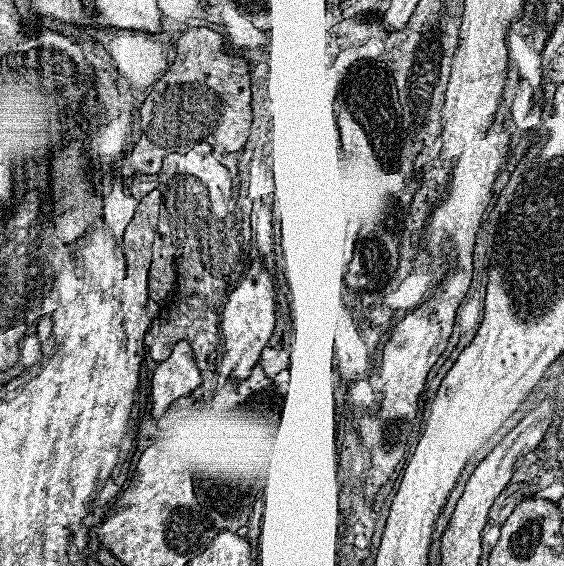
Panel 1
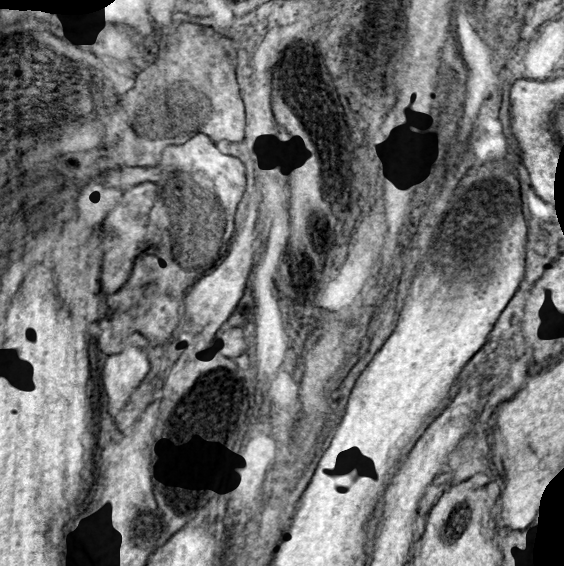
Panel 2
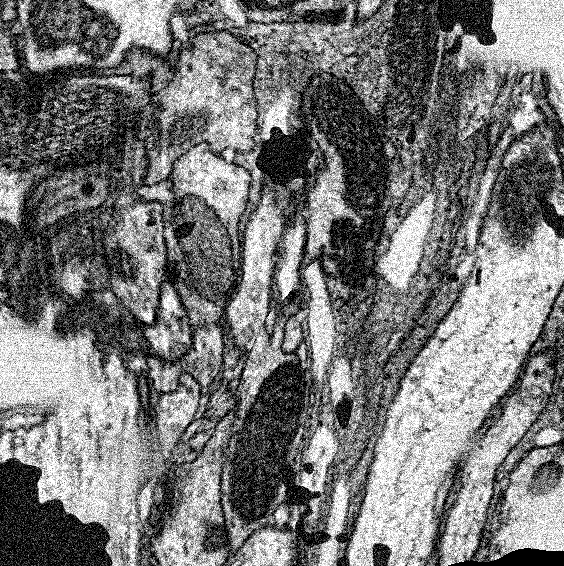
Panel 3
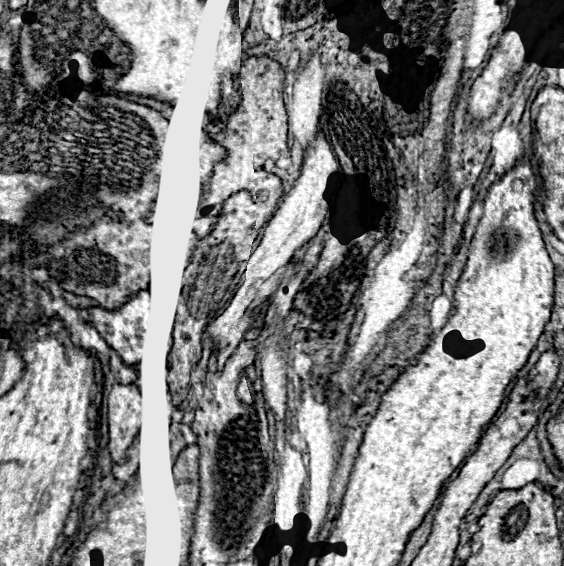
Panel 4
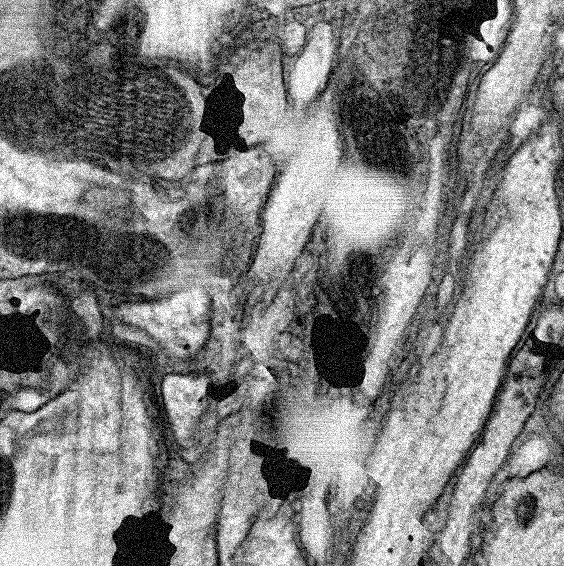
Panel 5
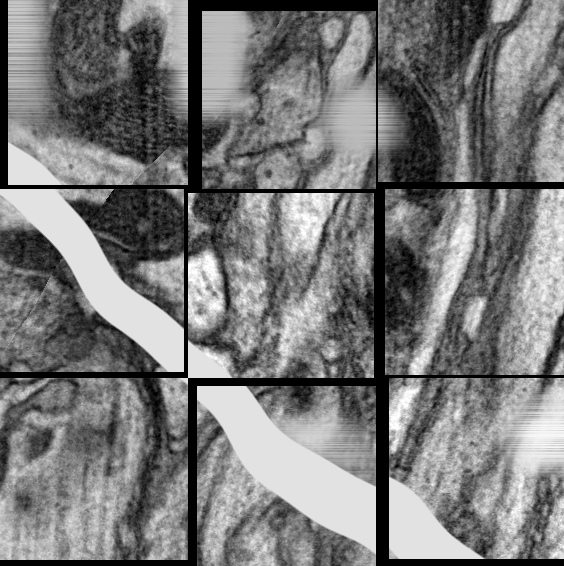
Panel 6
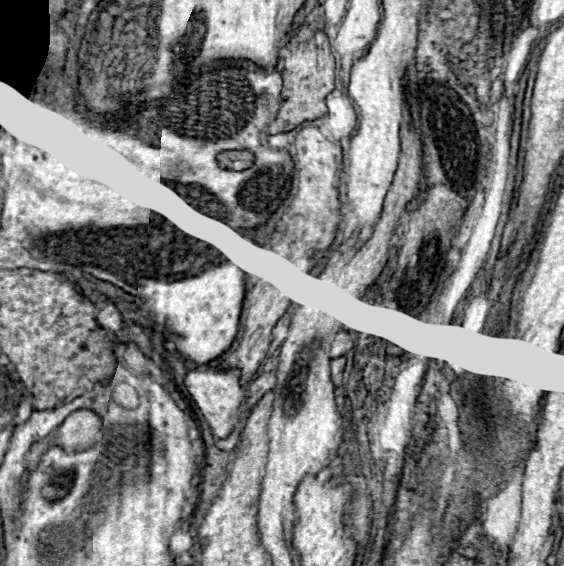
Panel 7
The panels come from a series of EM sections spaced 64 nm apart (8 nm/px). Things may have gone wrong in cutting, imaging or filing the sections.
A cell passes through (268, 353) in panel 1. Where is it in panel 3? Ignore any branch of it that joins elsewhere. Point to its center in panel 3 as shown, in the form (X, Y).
(293, 331)

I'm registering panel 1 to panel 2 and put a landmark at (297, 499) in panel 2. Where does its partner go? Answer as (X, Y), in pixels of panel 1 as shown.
(391, 504)

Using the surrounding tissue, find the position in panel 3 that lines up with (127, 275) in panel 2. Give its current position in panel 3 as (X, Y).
(158, 308)

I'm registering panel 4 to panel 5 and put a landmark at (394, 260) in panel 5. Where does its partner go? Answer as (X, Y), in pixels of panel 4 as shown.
(387, 274)

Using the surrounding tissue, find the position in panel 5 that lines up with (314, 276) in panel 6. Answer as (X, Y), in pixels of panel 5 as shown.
(292, 277)

